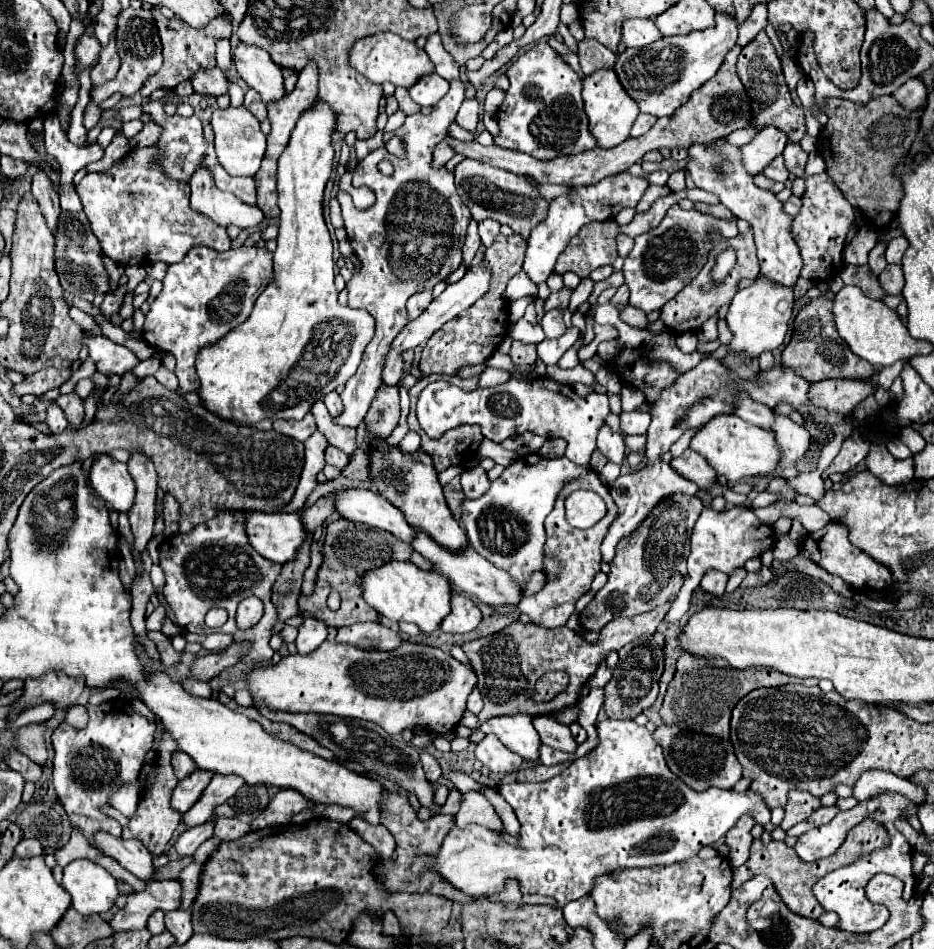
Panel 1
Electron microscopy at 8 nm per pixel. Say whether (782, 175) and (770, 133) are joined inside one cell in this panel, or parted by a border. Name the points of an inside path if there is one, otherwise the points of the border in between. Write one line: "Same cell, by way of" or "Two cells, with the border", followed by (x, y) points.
Two cells, with the border (763, 173), (763, 171), (766, 169), (766, 166), (770, 165), (770, 162), (772, 162), (774, 158), (781, 156)

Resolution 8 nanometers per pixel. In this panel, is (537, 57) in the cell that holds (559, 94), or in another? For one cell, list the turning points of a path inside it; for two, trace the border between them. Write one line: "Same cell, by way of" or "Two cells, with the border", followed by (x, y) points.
Same cell, by way of (551, 80)

